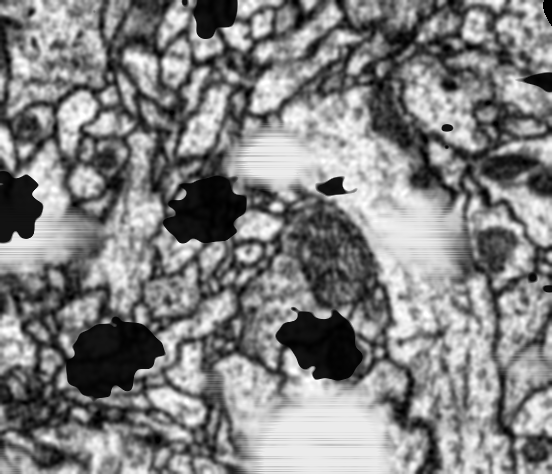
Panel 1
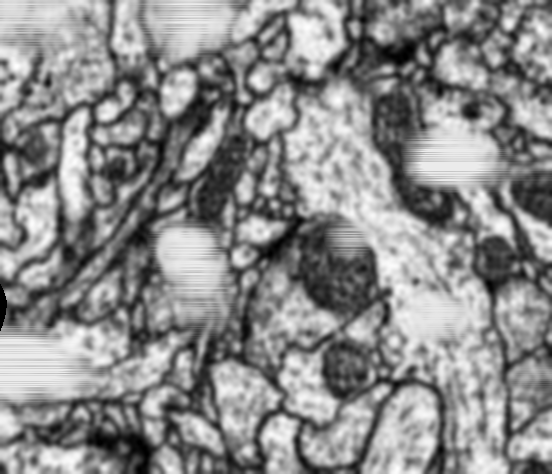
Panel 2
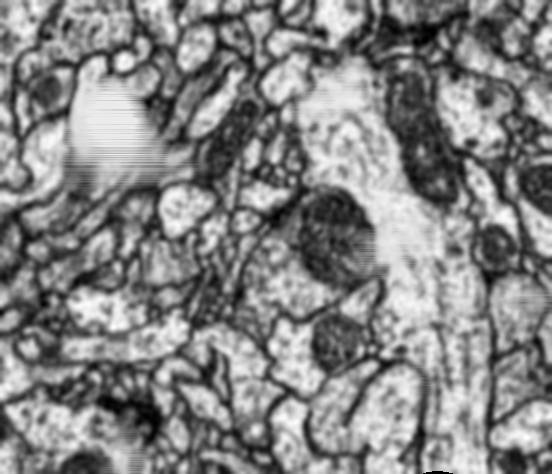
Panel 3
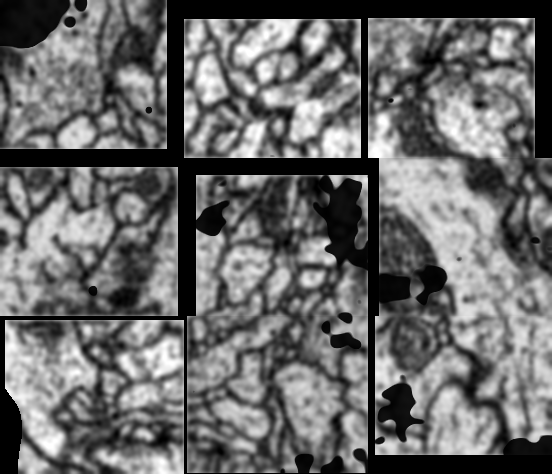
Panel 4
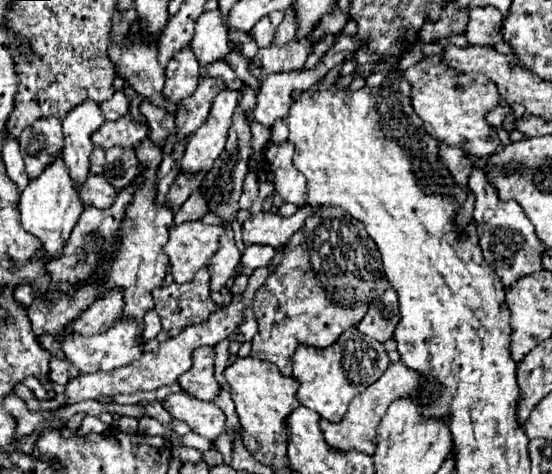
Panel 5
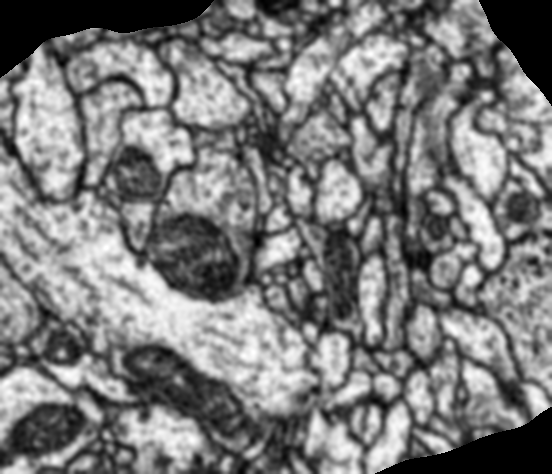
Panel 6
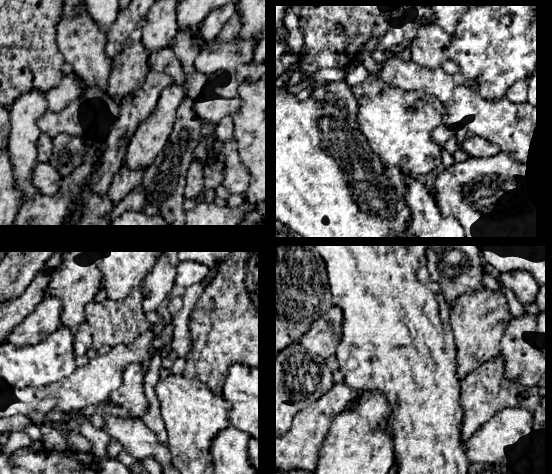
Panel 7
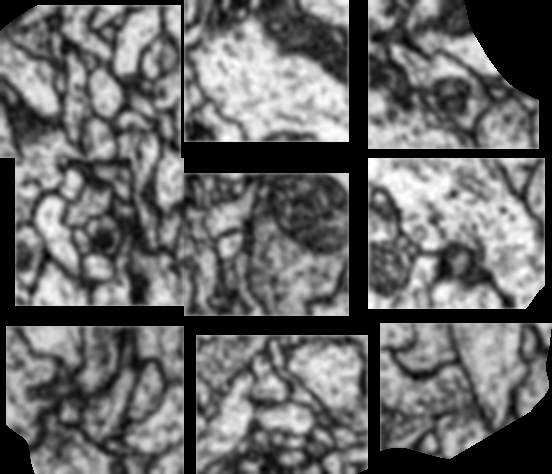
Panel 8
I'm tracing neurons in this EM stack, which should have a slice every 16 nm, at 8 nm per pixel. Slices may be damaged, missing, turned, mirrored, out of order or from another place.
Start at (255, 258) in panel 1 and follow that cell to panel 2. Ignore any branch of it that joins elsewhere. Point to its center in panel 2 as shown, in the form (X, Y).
(242, 256)

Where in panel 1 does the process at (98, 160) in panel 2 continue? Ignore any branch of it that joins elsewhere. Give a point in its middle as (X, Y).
(87, 151)

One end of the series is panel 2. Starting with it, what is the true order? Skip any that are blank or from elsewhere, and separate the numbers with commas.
2, 3, 6, 7, 8, 5, 4, 1

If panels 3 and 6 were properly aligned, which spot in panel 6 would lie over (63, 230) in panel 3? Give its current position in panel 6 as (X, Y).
(420, 104)

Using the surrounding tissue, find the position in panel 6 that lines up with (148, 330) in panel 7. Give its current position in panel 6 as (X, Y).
(286, 148)

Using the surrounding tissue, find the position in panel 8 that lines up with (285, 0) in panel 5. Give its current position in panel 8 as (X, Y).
(154, 27)

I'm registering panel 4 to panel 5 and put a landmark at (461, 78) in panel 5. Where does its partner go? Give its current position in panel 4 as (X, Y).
(483, 95)

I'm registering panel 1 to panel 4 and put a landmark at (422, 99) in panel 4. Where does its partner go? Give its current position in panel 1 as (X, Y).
(394, 77)

